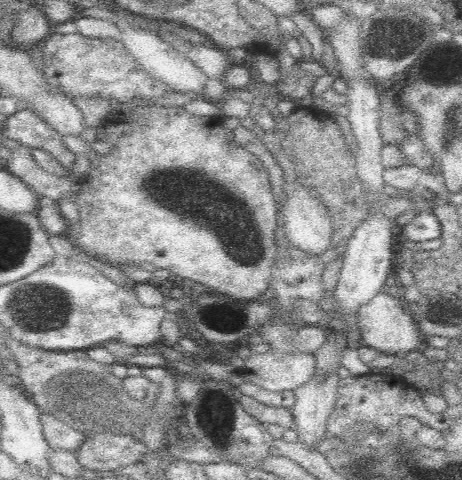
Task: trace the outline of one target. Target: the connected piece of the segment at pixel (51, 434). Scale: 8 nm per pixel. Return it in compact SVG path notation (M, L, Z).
M41 413L44 437L54 451L78 452L88 438L88 434L73 429L67 422L60 421L50 414Z

